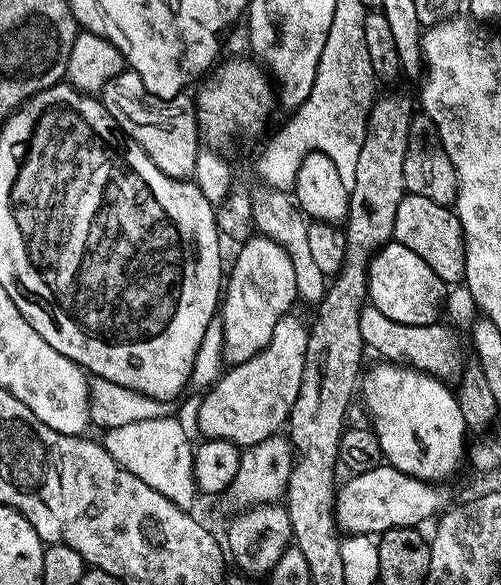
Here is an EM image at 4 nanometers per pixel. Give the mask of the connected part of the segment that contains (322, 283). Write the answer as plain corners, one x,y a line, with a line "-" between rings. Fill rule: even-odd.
257,184
257,187
253,190
250,189
249,195
256,231
264,237
275,240
291,256
298,299
302,303
305,301
311,304
311,306
318,305
328,289
328,281
323,272
318,269
312,253
310,253
307,233
308,219
302,214
300,207
297,206
286,191
264,184

